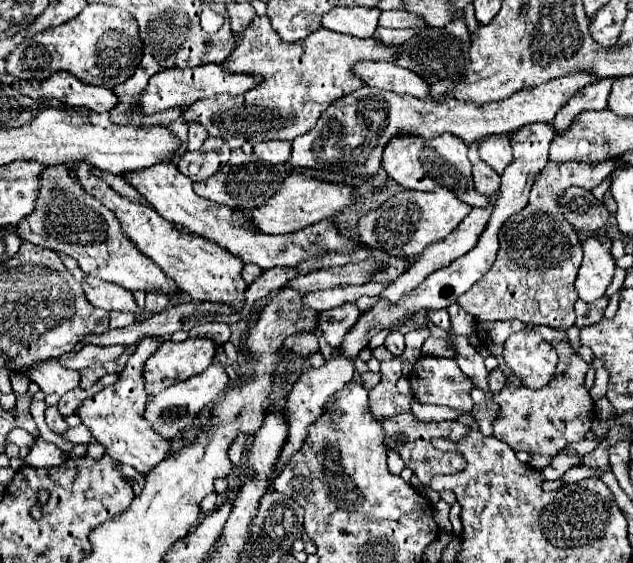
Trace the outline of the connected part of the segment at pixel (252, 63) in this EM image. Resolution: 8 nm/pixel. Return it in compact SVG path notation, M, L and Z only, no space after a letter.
M256 16L250 28L242 32L242 40L238 40L236 50L222 66L234 72L260 74L264 76L264 82L242 96L212 96L210 100L198 100L198 104L186 108L186 122L198 120L210 136L226 140L232 150L240 148L244 142L292 142L296 136L310 132L318 116L332 102L364 86L352 70L356 62L394 62L396 58L398 46L394 44L388 46L378 38L352 38L326 28L318 28L304 40L286 44L270 28L270 20L266 20L266 16Z

